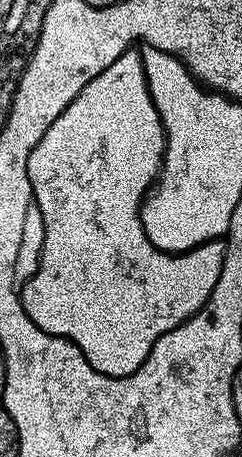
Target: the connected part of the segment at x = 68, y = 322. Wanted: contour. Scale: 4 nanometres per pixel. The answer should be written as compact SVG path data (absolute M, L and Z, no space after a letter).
M136 48L125 50L118 56L118 60L114 60L114 64L110 64L110 68L98 72L94 80L90 80L80 89L78 96L66 108L66 112L62 112L62 116L58 116L58 120L54 120L54 124L46 128L46 136L42 136L42 140L36 142L34 152L30 152L28 160L32 200L35 209L37 211L40 209L40 222L44 225L44 243L40 246L40 263L37 264L32 279L25 286L23 283L19 291L20 303L24 306L26 316L30 316L30 320L34 320L34 324L38 324L42 332L50 332L56 338L67 338L74 343L76 349L82 352L82 356L86 356L90 365L111 378L125 378L126 375L133 374L144 363L146 356L150 356L159 338L166 336L166 332L178 328L187 318L192 318L198 312L198 304L206 298L206 294L210 292L218 276L218 266L220 266L218 260L194 262L184 253L170 254L166 250L159 250L157 246L150 244L142 228L140 208L159 175L163 160L164 125L160 123L160 113L156 111L156 105L148 91L146 72L140 59L139 49Z

